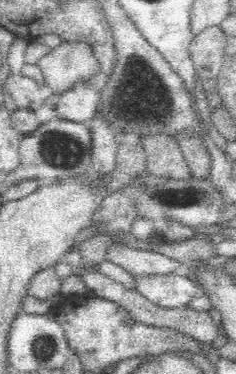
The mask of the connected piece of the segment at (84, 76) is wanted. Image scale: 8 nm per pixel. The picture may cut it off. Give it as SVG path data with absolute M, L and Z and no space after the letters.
M82 39L62 41L38 61L38 67L46 77L44 91L54 95L62 95L74 85L88 85L96 73L102 73L94 45Z

